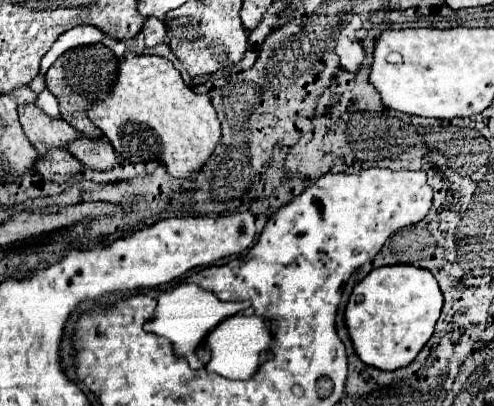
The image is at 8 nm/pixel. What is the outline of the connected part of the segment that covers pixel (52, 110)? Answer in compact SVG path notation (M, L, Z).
M48 89L45 91L41 91L39 95L37 95L37 101L35 101L35 105L39 107L39 109L43 109L49 117L59 117L59 105L57 105L57 99L51 95Z

